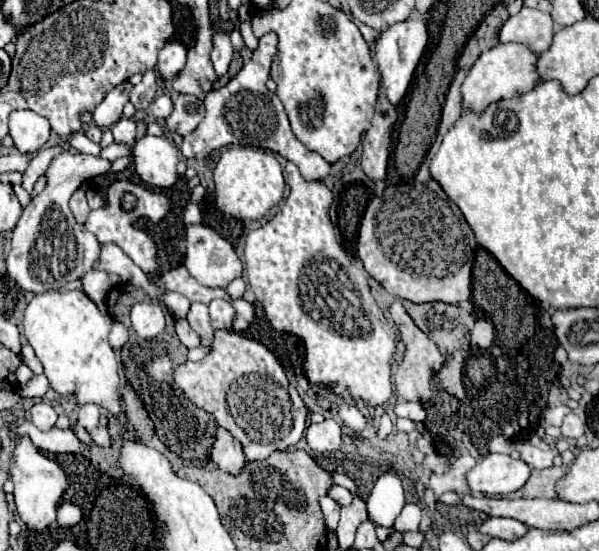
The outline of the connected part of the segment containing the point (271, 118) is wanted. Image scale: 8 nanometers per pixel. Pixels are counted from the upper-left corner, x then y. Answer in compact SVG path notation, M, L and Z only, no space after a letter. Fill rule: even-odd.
M267 33L259 37L257 49L251 53L251 59L241 67L241 71L223 87L211 89L205 95L205 107L207 115L205 119L197 125L195 131L187 133L181 139L181 153L187 159L203 159L207 157L213 149L221 149L227 145L251 145L251 147L263 147L271 149L279 155L283 155L287 161L293 161L301 175L305 179L325 179L329 175L331 165L315 151L307 149L303 143L297 141L289 127L287 113L283 109L283 103L279 97L265 87L265 81L269 77L271 69L271 59L277 53L277 35Z

